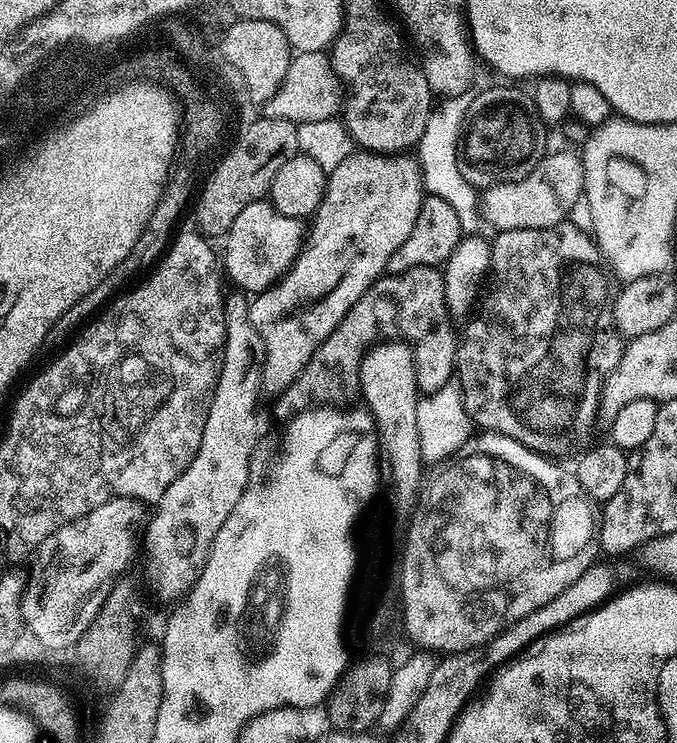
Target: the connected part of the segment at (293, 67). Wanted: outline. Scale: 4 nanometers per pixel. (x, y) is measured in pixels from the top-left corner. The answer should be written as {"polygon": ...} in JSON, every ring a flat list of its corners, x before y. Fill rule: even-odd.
{"polygon":[[296,52,292,57,292,61,290,62,290,66,286,70,286,78,282,78,282,86,278,86,278,90,268,99,264,105,262,105,262,112,265,117,270,119,286,119,291,123,296,125,304,124,304,123,314,123,314,122,322,122,323,120,331,120,333,117,337,115,341,111,342,108,342,81,339,76,336,75,334,69,332,69,332,61,329,59,324,52]]}

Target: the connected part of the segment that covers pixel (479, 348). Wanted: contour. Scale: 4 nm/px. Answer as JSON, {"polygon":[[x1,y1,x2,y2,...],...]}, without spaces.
{"polygon":[[561,222,546,226,544,229,512,229,495,233,496,240,491,241,492,266,490,283,487,285,487,288,489,287,488,297,485,300,483,297,479,301,478,311,467,321,469,324,464,328,464,336,462,332,459,337,456,345,456,366,454,369,455,375,458,377,460,393,464,395,464,405,468,411,468,417,471,418,477,429,485,432,497,432,503,436,514,438,518,442,522,442,522,446,526,446,531,452,539,452,540,455,549,458,558,458,556,456,571,446,572,440,578,439,593,421,597,421,600,389,604,387,604,379,614,371,620,361,618,346,604,344,604,352,600,352,600,350,592,352,594,340,598,334,598,318,602,312,612,312,614,300,610,292,608,296,608,280,604,277,606,268,602,263,600,247,596,245,595,239,585,229,584,233,578,225,568,223]]}

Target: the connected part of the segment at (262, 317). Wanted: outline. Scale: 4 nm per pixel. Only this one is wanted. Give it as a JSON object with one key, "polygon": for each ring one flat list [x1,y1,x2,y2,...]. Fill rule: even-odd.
{"polygon":[[352,151,338,168,328,173,328,185,315,216,310,220,304,247,301,248,291,268,279,281,259,293,249,303,248,317,258,330,258,338,264,347,264,367,260,369,260,387,272,398,284,393,302,374,306,362,314,358,314,350,330,338,334,326,366,294,372,283,385,275,390,258,414,230,418,210,425,198,424,179,420,177,420,165,412,154,381,154,379,152]]}

